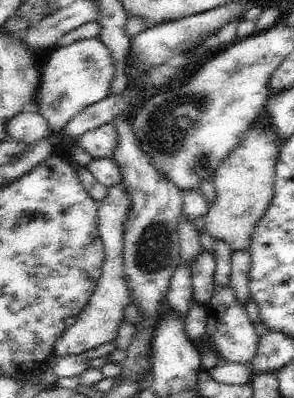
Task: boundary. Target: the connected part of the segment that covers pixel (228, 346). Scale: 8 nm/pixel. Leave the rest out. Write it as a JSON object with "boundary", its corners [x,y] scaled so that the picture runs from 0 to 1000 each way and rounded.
{"boundary":[[[738,716],[724,756],[711,761],[707,776],[714,789],[707,827],[714,842],[724,842],[724,852],[745,867],[762,907],[844,912],[861,922],[864,905],[881,889],[891,847],[874,837],[867,812],[847,802],[840,771],[813,754],[806,726],[779,721],[779,716],[765,716],[765,721]]]}

